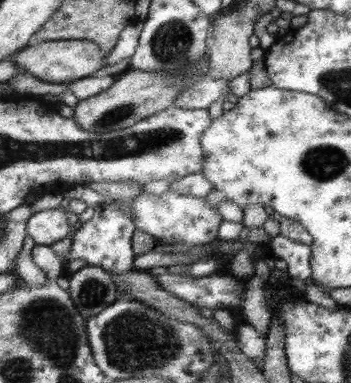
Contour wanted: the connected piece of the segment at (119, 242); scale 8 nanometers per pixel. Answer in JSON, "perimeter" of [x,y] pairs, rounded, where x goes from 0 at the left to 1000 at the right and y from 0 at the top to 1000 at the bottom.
{"perimeter":[[[325,530],[279,538],[259,569],[234,582],[222,601],[202,614],[199,650],[179,687],[188,689],[217,674],[234,674],[245,692],[285,697],[322,718],[376,708],[382,702],[373,684],[382,666],[370,650],[370,621],[382,598],[382,582]]]}

